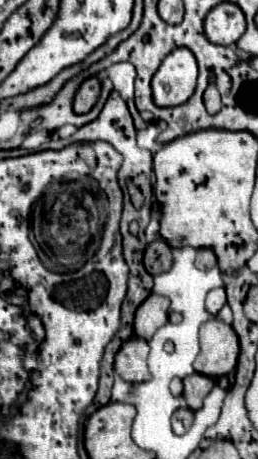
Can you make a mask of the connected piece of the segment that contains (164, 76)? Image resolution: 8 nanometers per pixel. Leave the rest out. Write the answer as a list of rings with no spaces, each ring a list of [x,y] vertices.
[[[185,47],[171,51],[151,79],[155,105],[175,107],[185,103],[195,91],[195,81],[197,81],[197,61],[193,53]]]

